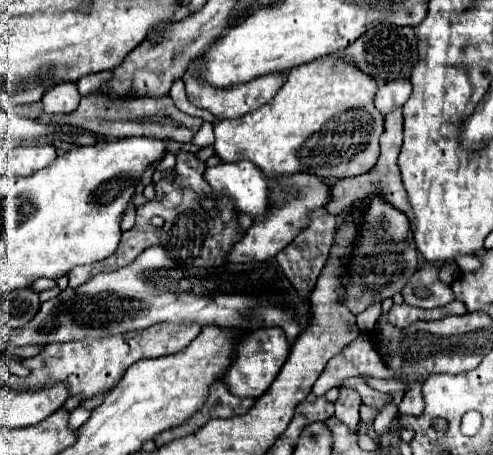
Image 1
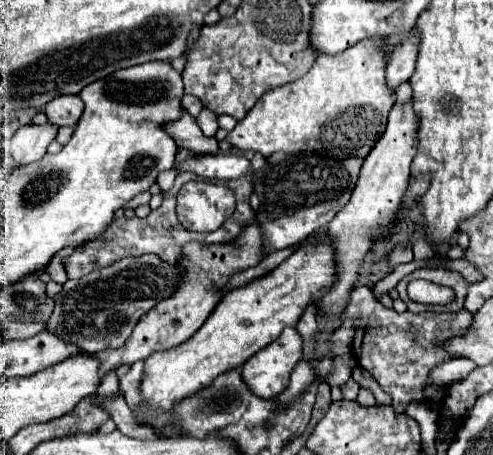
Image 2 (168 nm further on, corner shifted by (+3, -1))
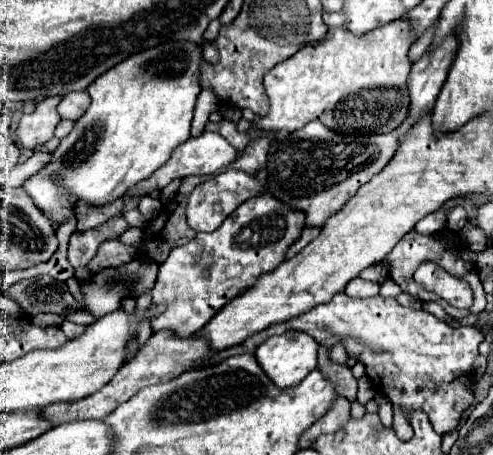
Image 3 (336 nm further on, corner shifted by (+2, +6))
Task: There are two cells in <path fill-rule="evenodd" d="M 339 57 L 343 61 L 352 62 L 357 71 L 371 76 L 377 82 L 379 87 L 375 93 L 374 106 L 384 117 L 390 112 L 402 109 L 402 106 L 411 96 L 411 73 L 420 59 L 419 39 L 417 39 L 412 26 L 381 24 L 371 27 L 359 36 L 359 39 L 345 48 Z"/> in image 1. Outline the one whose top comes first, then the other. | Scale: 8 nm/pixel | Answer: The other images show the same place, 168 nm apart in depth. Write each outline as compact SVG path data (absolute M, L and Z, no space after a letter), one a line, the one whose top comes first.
M381 24L371 27L359 36L359 39L345 48L339 57L343 61L352 62L357 71L371 76L379 86L392 81L406 81L411 79L411 73L420 59L419 39L412 26Z
M410 80L392 81L388 84L380 85L375 93L374 106L379 113L384 116L390 114L402 106L411 96L412 85Z

